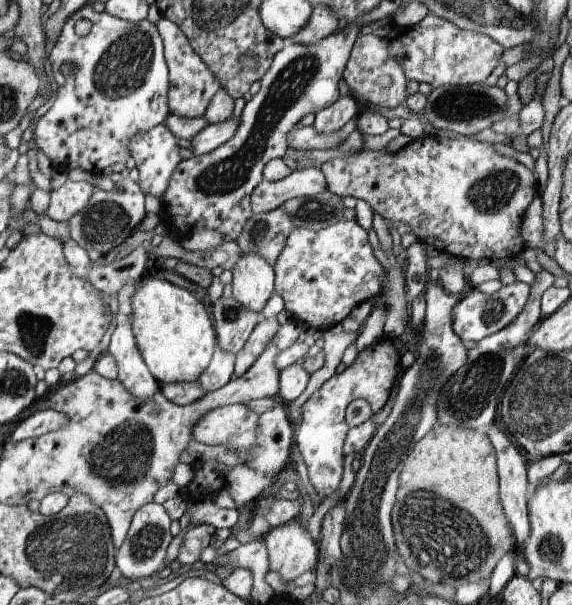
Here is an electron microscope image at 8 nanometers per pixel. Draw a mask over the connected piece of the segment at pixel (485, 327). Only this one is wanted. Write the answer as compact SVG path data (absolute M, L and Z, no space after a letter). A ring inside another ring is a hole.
M515 280L508 285L500 286L498 291L485 294L474 286L473 290L461 299L451 313L454 333L462 341L480 341L501 329L504 329L526 305L529 294L529 285L526 282Z

